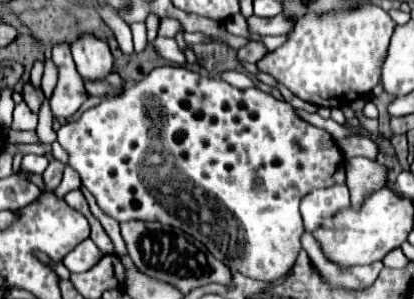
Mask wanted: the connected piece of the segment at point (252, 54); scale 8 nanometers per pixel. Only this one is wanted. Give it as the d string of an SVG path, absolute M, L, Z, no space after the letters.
M248 41L244 47L238 49L238 59L256 63L256 61L260 61L266 53L268 53L268 49L266 49L260 41Z

